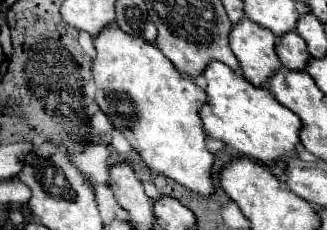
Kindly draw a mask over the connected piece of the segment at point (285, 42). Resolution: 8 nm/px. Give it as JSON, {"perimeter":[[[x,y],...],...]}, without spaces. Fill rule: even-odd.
{"perimeter":[[[295,32],[279,38],[277,56],[279,56],[283,68],[287,68],[287,70],[305,70],[305,66],[311,60],[311,54],[309,54],[303,38],[299,38],[299,34],[295,34]]]}

